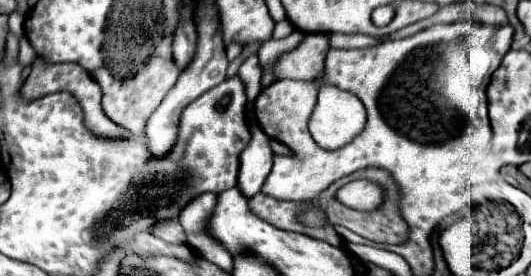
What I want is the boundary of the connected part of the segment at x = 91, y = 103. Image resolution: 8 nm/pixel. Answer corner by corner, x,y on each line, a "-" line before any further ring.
36,59
32,63
32,71
26,79
26,83
22,85
22,99
26,103
30,103
32,99
38,99
38,97
44,97
44,95
50,95
52,91
68,91
76,97
76,101
80,103
82,111
84,111
84,123
88,127
90,133
94,133
96,137
104,137
104,139
128,139
132,137
132,133
124,131
124,127
120,127
118,123
112,123
106,115
104,115
104,109
102,109
102,91
100,91
100,85
88,75
88,71
84,71
78,63
64,63
64,65
46,65
44,61

